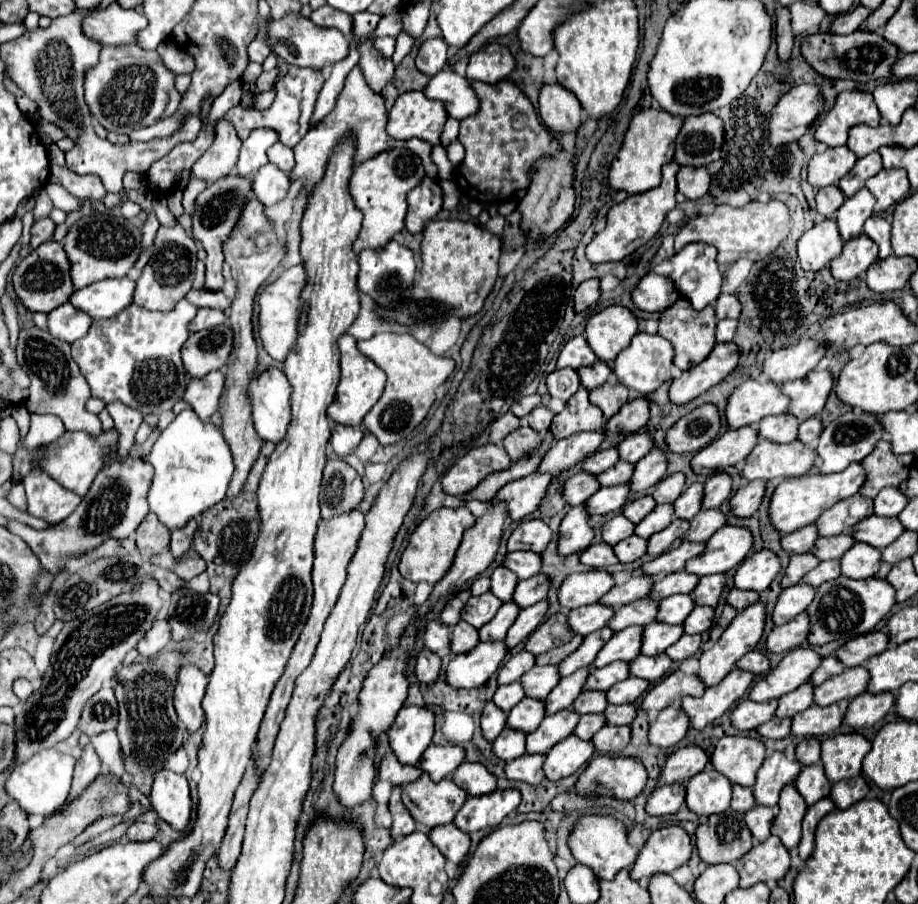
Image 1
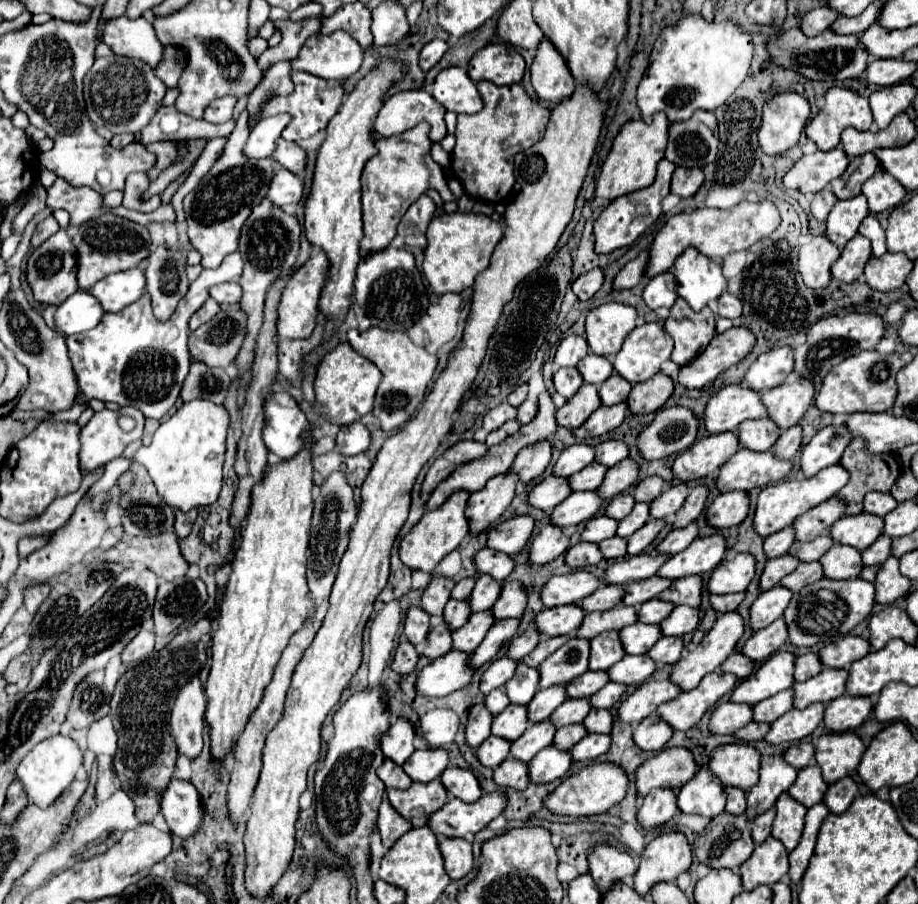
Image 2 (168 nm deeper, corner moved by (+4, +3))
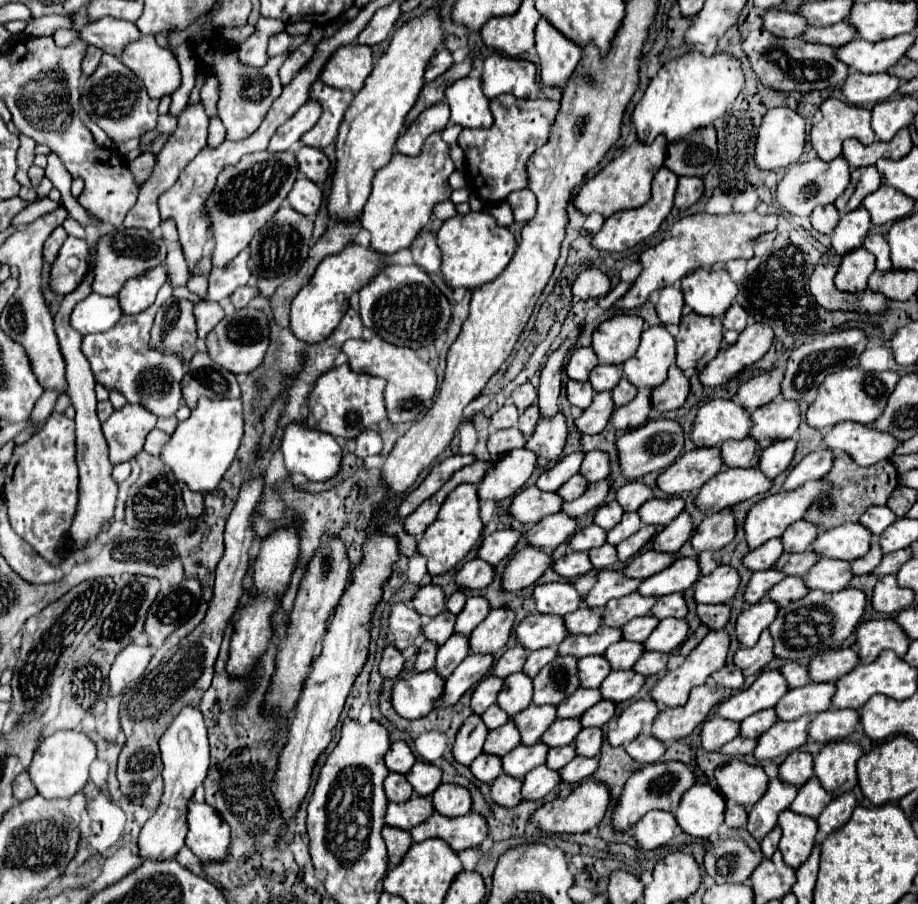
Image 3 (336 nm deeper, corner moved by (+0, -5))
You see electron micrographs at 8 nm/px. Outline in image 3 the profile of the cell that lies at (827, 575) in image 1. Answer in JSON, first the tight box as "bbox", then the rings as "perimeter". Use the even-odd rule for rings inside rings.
{"bbox":[767,577,807,607],"perimeter":[[[785,577],[781,583],[777,583],[775,587],[771,587],[771,591],[767,593],[767,597],[777,603],[779,607],[785,607],[787,603],[793,603],[797,599],[801,599],[803,595],[807,595],[807,585],[803,583],[801,577]]]}

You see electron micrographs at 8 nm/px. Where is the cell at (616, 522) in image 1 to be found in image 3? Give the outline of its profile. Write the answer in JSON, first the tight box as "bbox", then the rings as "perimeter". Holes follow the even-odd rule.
{"bbox":[569,523,605,551],"perimeter":[[[593,523],[579,529],[569,539],[569,547],[573,551],[591,551],[593,547],[601,547],[603,543],[605,543],[605,531],[599,525],[593,525]]]}

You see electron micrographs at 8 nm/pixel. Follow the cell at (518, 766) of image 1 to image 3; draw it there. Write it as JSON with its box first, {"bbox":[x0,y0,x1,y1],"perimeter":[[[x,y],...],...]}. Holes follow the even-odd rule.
{"bbox":[491,773,521,807],"perimeter":[[[501,773],[491,783],[491,799],[501,807],[515,807],[521,801],[521,781]]]}

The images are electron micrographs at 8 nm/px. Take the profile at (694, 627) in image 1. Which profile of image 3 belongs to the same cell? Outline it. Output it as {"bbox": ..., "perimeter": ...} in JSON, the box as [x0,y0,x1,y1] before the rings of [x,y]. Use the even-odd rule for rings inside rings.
{"bbox":[643,619,689,653],"perimeter":[[[663,619],[655,627],[655,631],[643,641],[643,649],[671,653],[687,639],[687,635],[689,635],[689,625],[685,619]]]}

